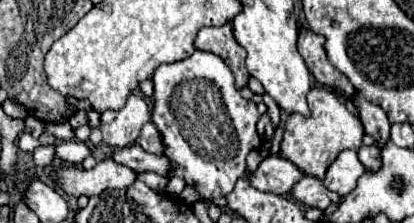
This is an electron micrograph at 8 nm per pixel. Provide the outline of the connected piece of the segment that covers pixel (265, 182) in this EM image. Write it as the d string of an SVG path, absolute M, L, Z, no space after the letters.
M270 155L260 163L258 171L250 177L250 185L256 187L258 191L288 197L292 193L294 185L302 177L304 177L304 173L292 161L288 161L280 155Z

